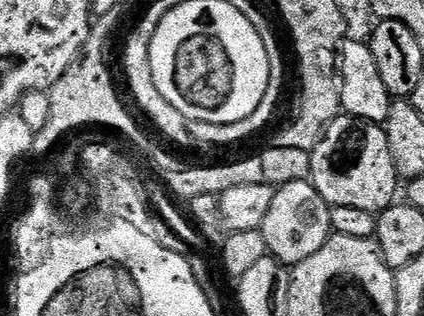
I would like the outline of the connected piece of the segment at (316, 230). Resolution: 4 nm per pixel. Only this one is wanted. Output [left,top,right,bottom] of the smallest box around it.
[260,180,331,266]

